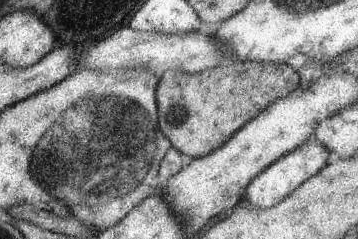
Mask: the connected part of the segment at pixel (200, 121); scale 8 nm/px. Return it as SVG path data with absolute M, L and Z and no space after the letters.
M232 59L225 64L219 64L219 66L205 69L204 71L199 71L195 74L180 73L174 70L164 70L162 74L158 76L158 83L154 90L156 111L158 114L158 128L178 153L187 154L187 156L191 156L191 158L205 156L209 151L221 146L221 144L223 144L233 133L236 133L246 122L249 122L255 115L258 115L272 100L289 96L294 89L299 87L299 83L300 76L298 75L298 72L294 72L291 67L285 63L277 64Z

